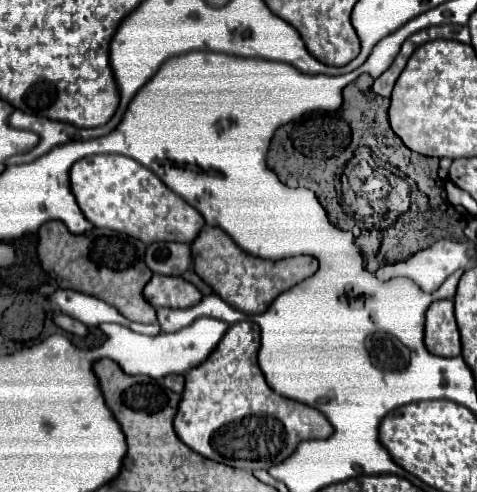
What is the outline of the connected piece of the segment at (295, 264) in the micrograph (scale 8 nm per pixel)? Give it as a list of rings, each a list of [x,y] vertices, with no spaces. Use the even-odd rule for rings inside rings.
[[[206,225],[200,231],[200,235],[192,241],[190,249],[194,257],[194,271],[216,291],[216,295],[220,295],[226,303],[230,303],[234,309],[246,315],[264,313],[282,291],[294,287],[296,283],[304,281],[306,277],[318,271],[318,261],[316,257],[310,257],[310,255],[268,261],[268,259],[254,257],[250,253],[244,253],[232,241],[232,237],[220,227]]]

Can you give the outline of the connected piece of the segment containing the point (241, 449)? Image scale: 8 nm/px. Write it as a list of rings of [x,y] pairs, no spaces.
[[[252,321],[234,323],[226,331],[222,341],[218,343],[214,353],[208,357],[208,361],[194,367],[192,371],[188,371],[182,401],[178,405],[178,415],[174,419],[176,435],[190,449],[194,449],[196,453],[200,453],[212,461],[220,461],[224,465],[238,467],[244,471],[270,469],[270,467],[282,463],[284,459],[288,459],[302,441],[328,439],[334,433],[332,425],[318,409],[314,409],[306,403],[294,401],[294,399],[286,399],[268,387],[268,383],[258,367],[258,359],[256,359],[258,349],[260,349],[260,327]]]

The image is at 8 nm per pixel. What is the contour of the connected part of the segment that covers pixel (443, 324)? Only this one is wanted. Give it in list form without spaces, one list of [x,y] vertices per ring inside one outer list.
[[[434,301],[426,311],[426,335],[424,343],[430,353],[442,357],[460,355],[460,331],[454,317],[454,301]]]

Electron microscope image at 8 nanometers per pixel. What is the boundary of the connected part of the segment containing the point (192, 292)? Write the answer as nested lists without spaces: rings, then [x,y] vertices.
[[[154,275],[144,287],[144,297],[154,307],[174,307],[188,309],[200,303],[202,293],[182,277]]]

